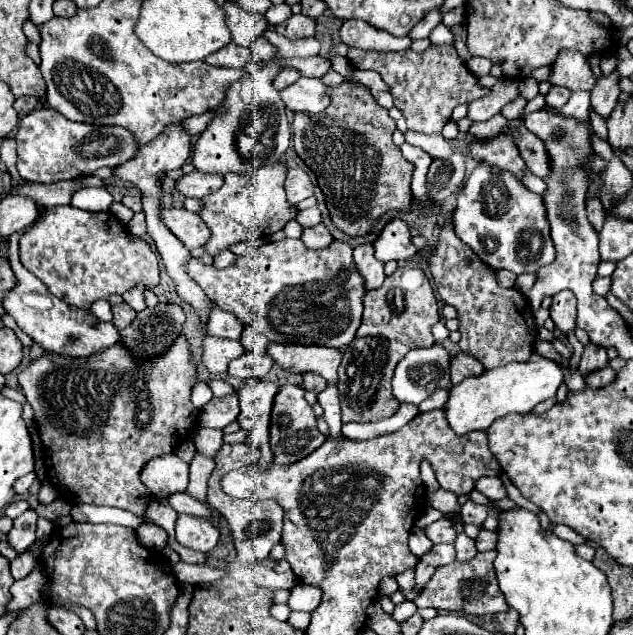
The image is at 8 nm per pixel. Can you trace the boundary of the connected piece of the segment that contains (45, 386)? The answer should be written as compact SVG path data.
M181 334L163 354L149 360L135 358L121 342L99 354L77 360L43 354L25 370L21 370L17 378L35 410L47 474L59 496L69 504L87 502L97 506L123 508L149 522L145 518L145 510L149 508L153 494L141 482L141 470L151 458L175 452L179 438L181 442L189 440L199 418L199 408L195 408L191 402L191 390L199 382L199 372L185 334Z

